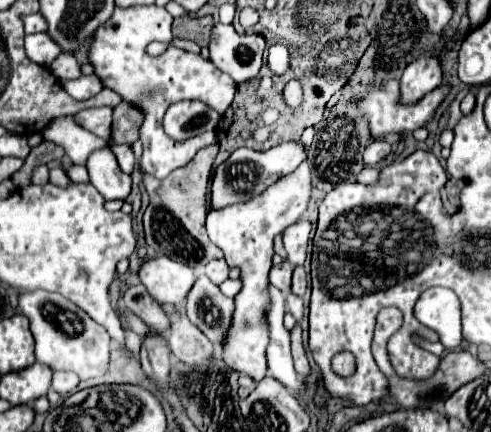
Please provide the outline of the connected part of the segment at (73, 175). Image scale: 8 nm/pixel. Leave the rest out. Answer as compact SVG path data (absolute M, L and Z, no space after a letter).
M70 165L70 167L66 169L66 175L68 175L72 181L78 181L78 183L88 181L88 171L86 171L86 167L82 167L82 165Z

